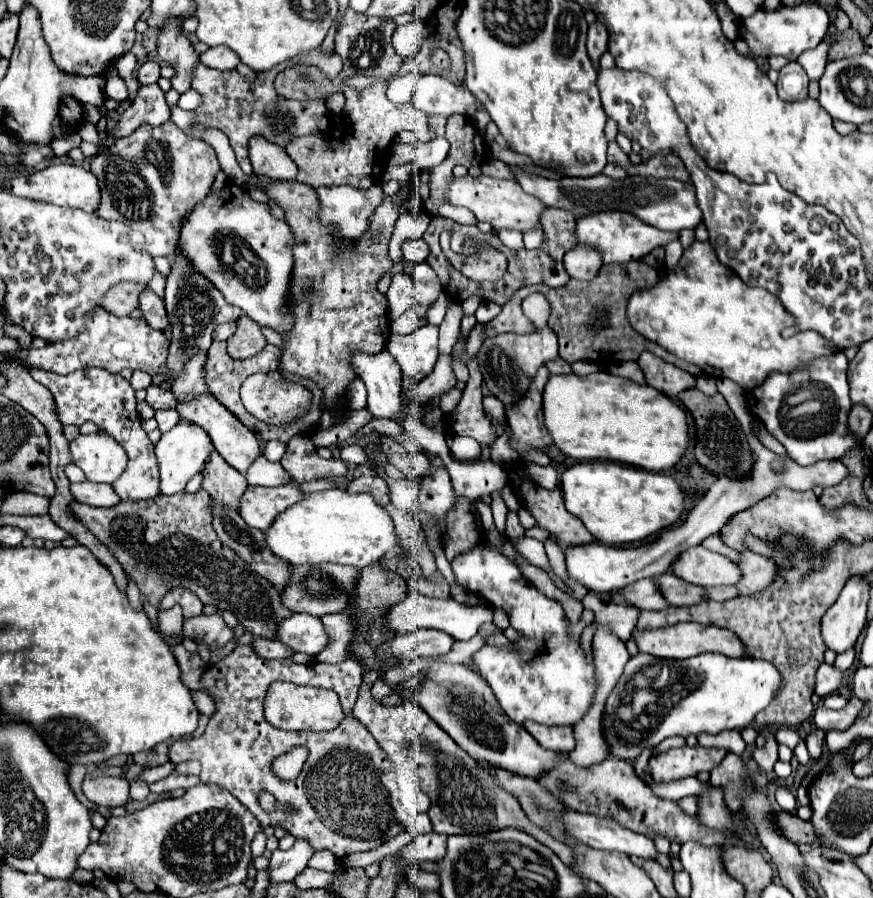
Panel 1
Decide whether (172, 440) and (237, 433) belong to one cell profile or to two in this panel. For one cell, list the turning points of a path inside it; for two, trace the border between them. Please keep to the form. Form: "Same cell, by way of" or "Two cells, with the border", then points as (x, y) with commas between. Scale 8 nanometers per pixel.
Two cells, with the border (181, 421), (200, 426), (209, 436), (215, 451)

